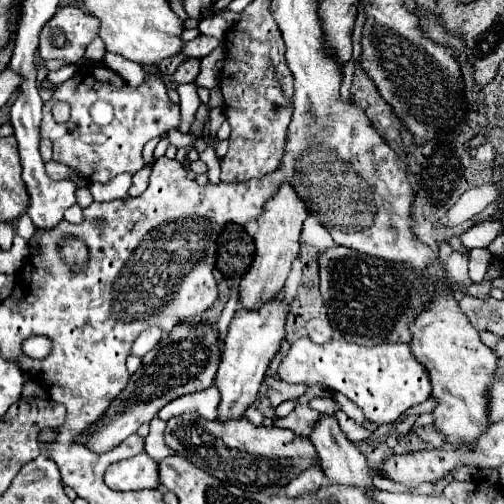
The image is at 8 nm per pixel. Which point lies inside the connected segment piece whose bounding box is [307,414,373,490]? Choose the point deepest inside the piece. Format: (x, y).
(342, 463)

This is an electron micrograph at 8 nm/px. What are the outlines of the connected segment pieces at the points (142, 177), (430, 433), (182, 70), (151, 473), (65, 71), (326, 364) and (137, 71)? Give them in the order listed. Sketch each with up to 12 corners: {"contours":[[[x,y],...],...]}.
{"contours":[[[144,165],[132,178],[129,196],[143,194],[151,170]],[[415,428],[415,434],[425,444],[445,446],[447,444],[437,428]],[[187,58],[173,74],[177,84],[195,82],[199,60]],[[145,452],[111,464],[111,490],[159,486],[159,462]],[[69,64],[49,72],[47,79],[59,84],[72,78],[78,67]],[[293,342],[289,384],[325,384],[395,422],[431,396],[409,344]],[[107,52],[103,64],[129,86],[141,86],[145,68]]]}

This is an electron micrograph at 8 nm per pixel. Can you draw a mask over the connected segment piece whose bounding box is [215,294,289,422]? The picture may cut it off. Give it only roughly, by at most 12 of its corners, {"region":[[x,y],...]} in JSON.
{"region":[[285,298],[239,308],[215,386],[221,422],[255,402],[285,338]]}

